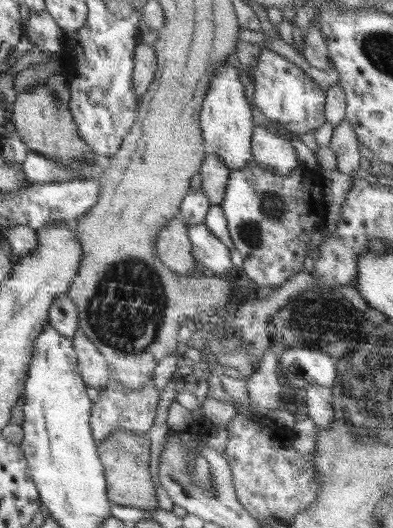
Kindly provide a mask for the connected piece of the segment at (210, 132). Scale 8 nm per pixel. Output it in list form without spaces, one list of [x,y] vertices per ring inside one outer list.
[[[219,65],[211,79],[211,90],[202,104],[202,135],[207,152],[220,156],[231,170],[239,170],[253,162],[253,114],[245,98],[243,84],[239,80],[239,68],[235,65]]]

